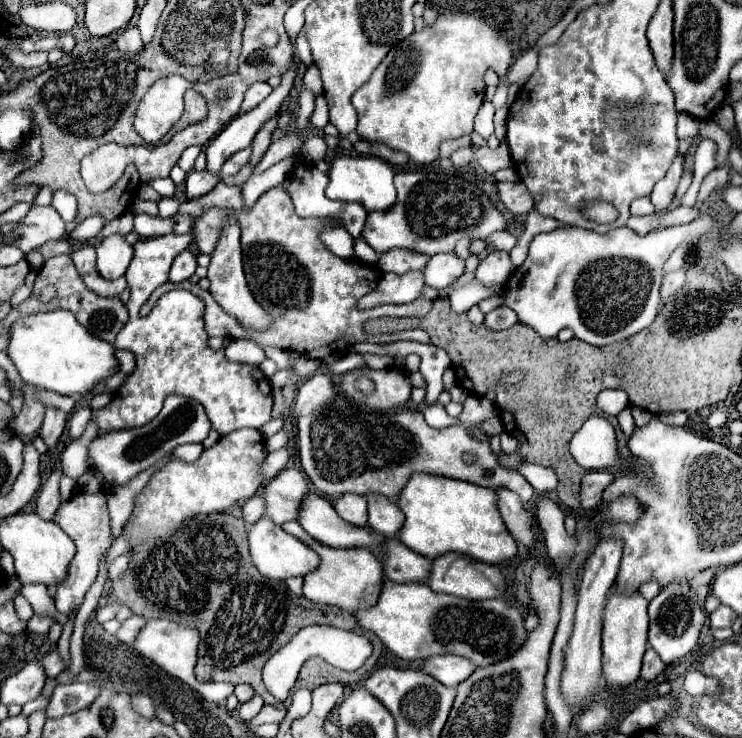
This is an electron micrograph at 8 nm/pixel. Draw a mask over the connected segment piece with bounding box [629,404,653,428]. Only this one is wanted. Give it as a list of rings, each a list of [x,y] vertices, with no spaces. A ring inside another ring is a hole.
[[[631,404],[629,408],[631,408],[631,414],[633,414],[633,420],[635,420],[635,426],[637,426],[637,428],[645,426],[645,424],[653,418],[653,414],[651,414],[649,410],[643,410],[643,408],[635,406],[635,404]]]

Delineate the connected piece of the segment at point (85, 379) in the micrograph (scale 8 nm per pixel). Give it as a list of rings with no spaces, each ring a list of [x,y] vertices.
[[[67,310],[31,314],[17,320],[11,328],[11,342],[7,348],[9,358],[27,384],[73,398],[89,398],[97,384],[119,372],[115,352],[113,344],[87,332]]]

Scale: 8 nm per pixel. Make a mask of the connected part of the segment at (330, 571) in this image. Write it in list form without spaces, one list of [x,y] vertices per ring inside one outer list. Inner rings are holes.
[[[287,522],[287,524],[283,524],[283,528],[287,532],[291,532],[293,536],[299,536],[299,540],[303,540],[305,544],[311,544],[311,548],[315,548],[315,552],[319,552],[319,556],[321,556],[321,566],[315,572],[305,576],[305,586],[303,586],[305,598],[309,598],[311,602],[337,606],[347,612],[365,610],[365,608],[371,608],[377,604],[379,594],[383,590],[383,580],[385,580],[383,564],[379,558],[375,558],[371,552],[367,552],[363,548],[351,548],[351,550],[327,548],[327,546],[319,544],[317,540],[311,540],[311,536],[301,528],[299,522]]]

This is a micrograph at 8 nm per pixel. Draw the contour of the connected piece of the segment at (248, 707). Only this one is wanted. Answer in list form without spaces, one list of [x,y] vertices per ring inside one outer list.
[[[255,694],[249,702],[241,704],[239,716],[241,716],[241,720],[253,720],[253,718],[259,714],[261,708],[263,708],[263,698],[261,698],[259,694]]]

